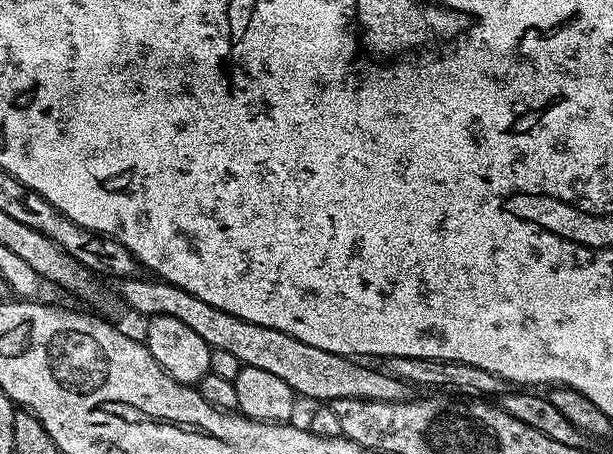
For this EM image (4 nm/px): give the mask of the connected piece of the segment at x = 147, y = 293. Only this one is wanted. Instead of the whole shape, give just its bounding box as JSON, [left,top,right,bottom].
[121,275,411,403]

